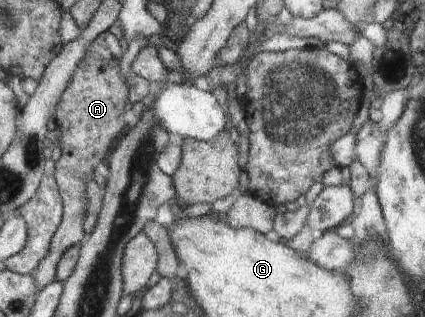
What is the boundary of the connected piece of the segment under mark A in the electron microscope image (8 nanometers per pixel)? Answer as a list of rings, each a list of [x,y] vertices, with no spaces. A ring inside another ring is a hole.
[[[106,31],[90,44],[57,106],[55,118],[61,129],[61,156],[56,162],[56,179],[64,203],[64,217],[54,233],[52,248],[32,272],[38,293],[55,280],[55,272],[64,252],[86,239],[83,229],[87,207],[85,182],[93,178],[96,166],[112,150],[126,125],[123,114],[130,105],[128,78],[124,80],[120,73],[120,58],[124,50],[118,40],[115,34]]]

